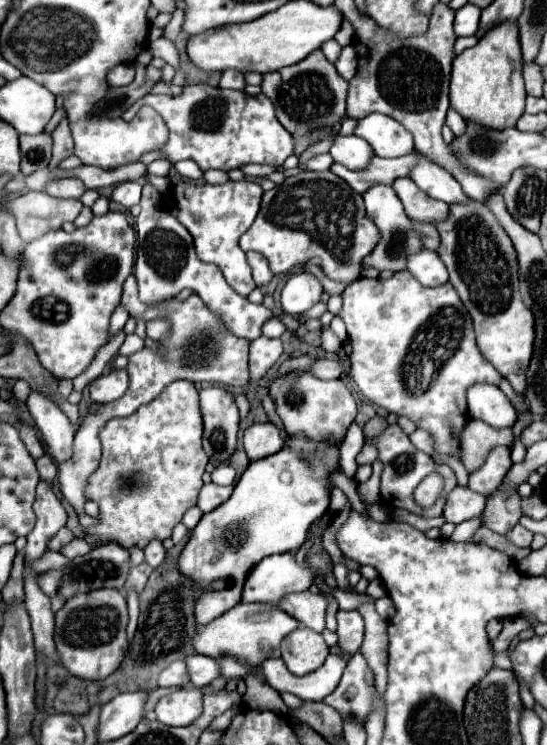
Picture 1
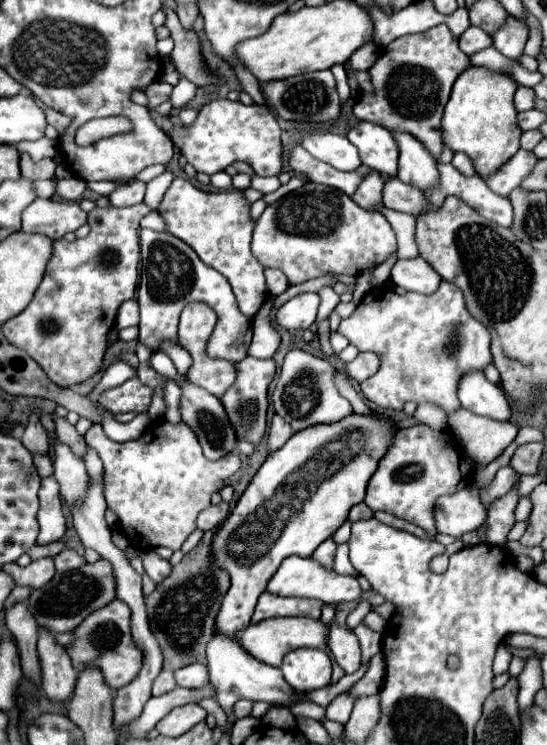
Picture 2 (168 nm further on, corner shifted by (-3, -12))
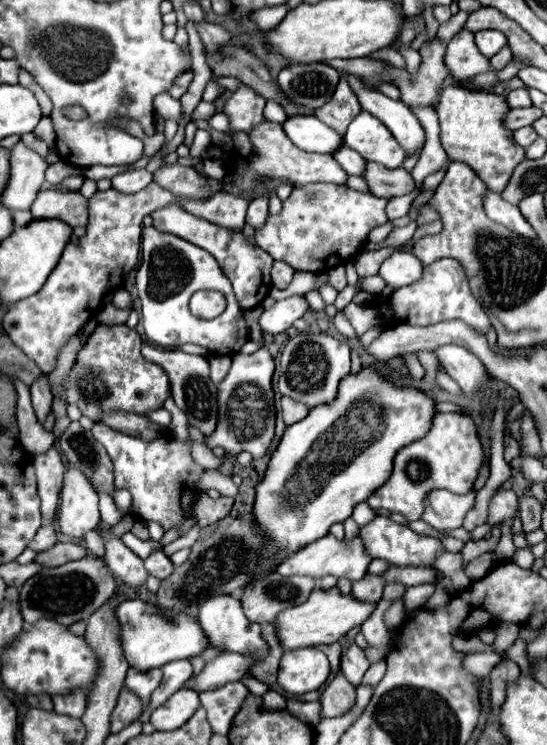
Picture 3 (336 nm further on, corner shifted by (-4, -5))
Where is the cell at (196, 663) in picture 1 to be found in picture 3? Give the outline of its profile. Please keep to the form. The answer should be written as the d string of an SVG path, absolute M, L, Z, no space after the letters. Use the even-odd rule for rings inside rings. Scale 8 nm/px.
M186 659L170 661L170 663L166 663L166 665L162 667L162 673L164 673L162 683L160 683L160 687L152 693L150 703L148 703L148 709L146 709L146 711L142 713L142 717L140 717L140 723L142 723L142 725L150 721L150 715L152 715L154 709L158 709L172 693L176 693L176 691L192 677L192 665L190 665L190 661L186 661Z

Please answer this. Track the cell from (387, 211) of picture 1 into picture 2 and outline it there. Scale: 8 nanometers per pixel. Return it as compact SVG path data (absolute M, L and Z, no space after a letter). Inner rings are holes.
M369 172L365 180L357 186L353 200L367 210L375 210L375 204L381 202L381 190L383 190L383 178L379 172Z

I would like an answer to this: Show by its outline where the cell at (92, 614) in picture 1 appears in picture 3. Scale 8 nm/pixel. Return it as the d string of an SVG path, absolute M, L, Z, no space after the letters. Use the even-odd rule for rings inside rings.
M140 599L120 601L116 605L114 613L116 613L116 621L120 625L122 651L132 669L148 671L154 667L162 667L168 661L200 655L206 649L206 635L204 635L202 627L196 621L192 621L190 617L178 615L178 623L176 623L176 621L172 621L172 617L166 611L160 611L158 607L144 603Z

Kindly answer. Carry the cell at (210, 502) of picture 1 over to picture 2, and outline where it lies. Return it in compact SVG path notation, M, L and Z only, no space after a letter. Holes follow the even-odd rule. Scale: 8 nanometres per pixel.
M221 502L217 506L209 506L199 514L197 528L201 528L203 532L205 530L215 530L221 522L225 522L227 516L229 516L229 504L227 502Z

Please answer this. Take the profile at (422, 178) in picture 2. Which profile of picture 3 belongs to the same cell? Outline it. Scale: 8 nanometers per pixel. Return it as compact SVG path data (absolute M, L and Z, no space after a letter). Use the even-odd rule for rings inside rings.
M348 75L348 83L356 93L362 109L378 117L390 129L390 133L396 137L400 147L406 151L406 157L416 155L424 147L424 141L426 141L424 129L418 117L402 101L394 101L374 91L360 77Z

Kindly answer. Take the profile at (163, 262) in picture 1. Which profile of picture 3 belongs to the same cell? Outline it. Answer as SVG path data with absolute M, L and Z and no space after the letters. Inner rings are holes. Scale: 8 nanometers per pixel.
M144 227L142 263L136 271L136 283L138 283L138 297L142 303L142 327L148 343L164 349L174 349L184 343L194 343L204 347L210 355L234 355L248 341L244 311L240 309L232 293L228 277L224 277L216 259L208 251L184 241L182 237L162 233L154 227ZM200 289L214 289L224 293L228 305L218 319L200 321L190 313L188 299L192 297L192 293Z

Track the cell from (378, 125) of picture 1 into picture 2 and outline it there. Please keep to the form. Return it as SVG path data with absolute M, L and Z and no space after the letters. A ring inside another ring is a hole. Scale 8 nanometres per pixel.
M359 122L349 128L347 138L357 146L363 164L383 176L397 176L399 148L387 128L373 122Z

